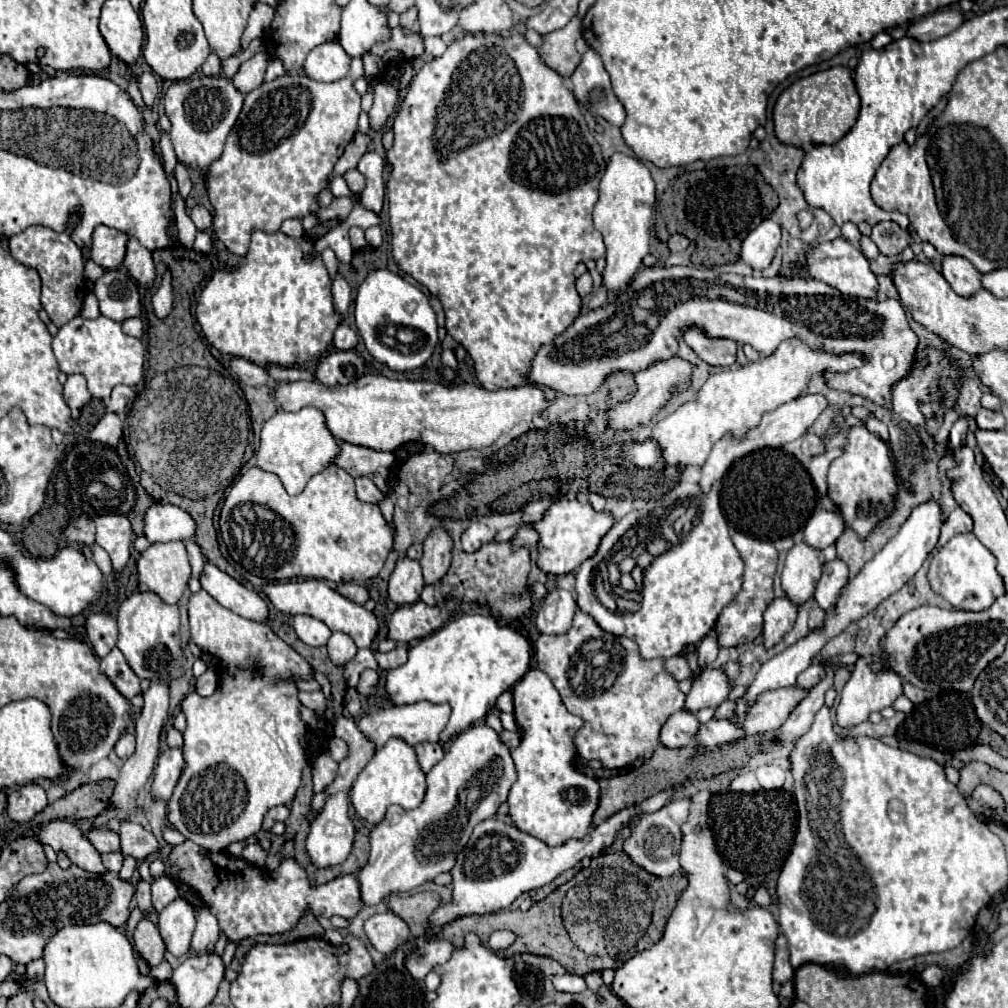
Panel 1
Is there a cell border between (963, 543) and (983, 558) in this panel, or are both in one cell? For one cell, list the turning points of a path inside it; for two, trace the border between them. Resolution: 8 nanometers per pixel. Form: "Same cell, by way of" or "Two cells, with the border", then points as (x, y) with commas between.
Same cell, by way of (972, 550)

